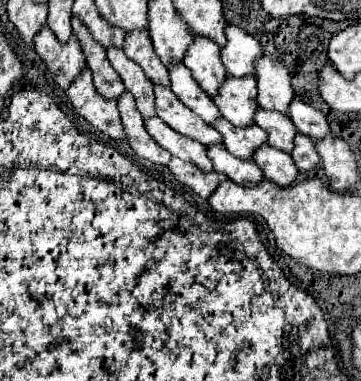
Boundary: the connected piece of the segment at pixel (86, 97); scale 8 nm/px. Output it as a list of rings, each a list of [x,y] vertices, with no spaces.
[[[86,70],[82,78],[74,80],[74,86],[66,90],[72,108],[78,116],[82,116],[88,124],[92,124],[96,130],[108,134],[114,140],[124,140],[126,132],[120,122],[120,112],[116,102],[104,100],[92,84],[92,74]]]

